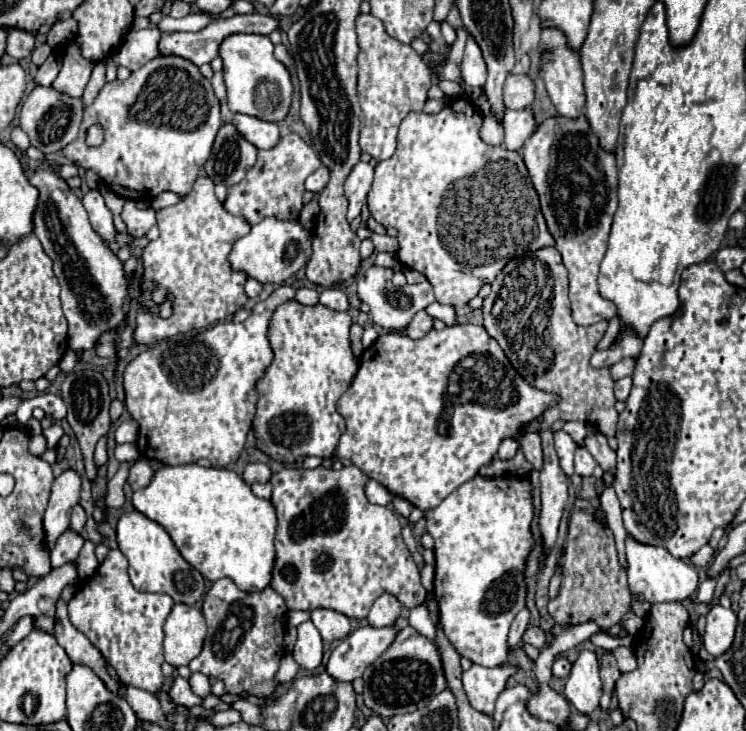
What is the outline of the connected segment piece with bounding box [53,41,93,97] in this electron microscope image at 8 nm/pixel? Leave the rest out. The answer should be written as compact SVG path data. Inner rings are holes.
M69 41L67 43L67 55L63 55L63 67L57 75L57 79L53 81L53 89L61 91L69 97L81 97L89 75L91 75L93 63L85 61L79 53L79 47Z

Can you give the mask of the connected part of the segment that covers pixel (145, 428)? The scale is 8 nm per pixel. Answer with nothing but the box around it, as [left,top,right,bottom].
[125,287,293,467]

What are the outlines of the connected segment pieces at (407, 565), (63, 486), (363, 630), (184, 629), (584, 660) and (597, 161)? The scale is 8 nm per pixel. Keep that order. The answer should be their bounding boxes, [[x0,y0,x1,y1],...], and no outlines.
[[271,465,427,619],[43,469,81,547],[327,625,399,681],[165,603,207,667],[565,651,603,715],[523,115,617,325]]

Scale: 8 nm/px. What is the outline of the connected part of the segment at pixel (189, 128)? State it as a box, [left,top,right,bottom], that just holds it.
[63,55,221,203]

